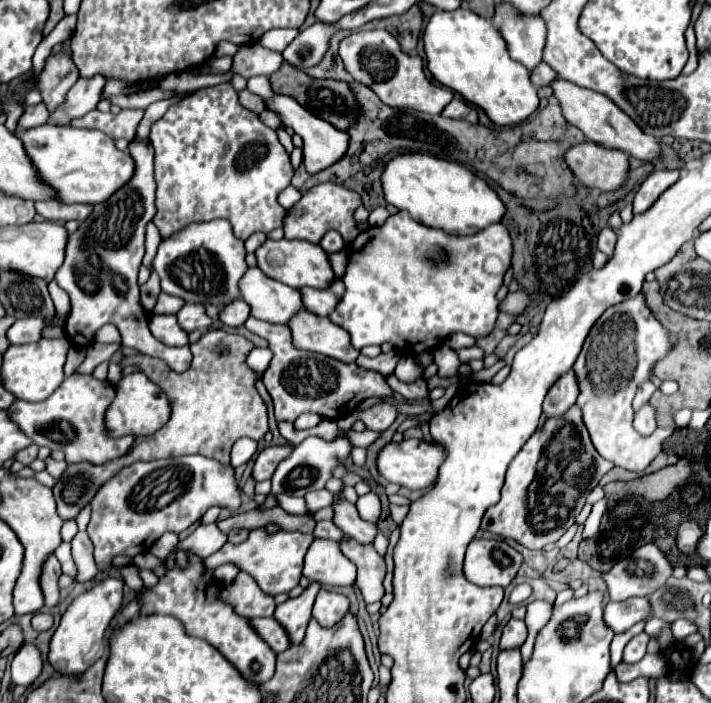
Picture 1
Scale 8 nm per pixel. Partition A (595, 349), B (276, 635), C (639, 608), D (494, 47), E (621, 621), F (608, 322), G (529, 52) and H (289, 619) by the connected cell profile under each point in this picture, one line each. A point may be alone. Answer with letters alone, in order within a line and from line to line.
A F
B
C E
D
G
H

